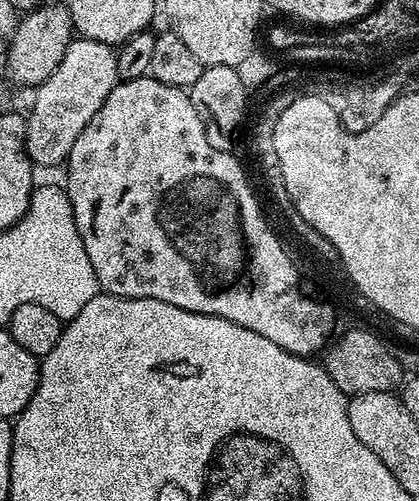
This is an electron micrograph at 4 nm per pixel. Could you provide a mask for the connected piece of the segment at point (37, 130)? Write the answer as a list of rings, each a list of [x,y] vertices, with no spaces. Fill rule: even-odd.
[[[72,38],[71,44],[65,49],[65,57],[61,57],[61,65],[53,69],[47,80],[39,84],[35,99],[35,112],[26,116],[27,120],[27,155],[36,168],[55,167],[66,164],[67,155],[73,149],[73,141],[81,137],[81,129],[93,121],[93,117],[105,105],[109,93],[115,84],[120,82],[117,73],[117,51],[112,44],[84,39]]]

